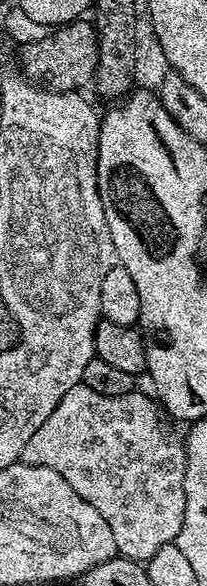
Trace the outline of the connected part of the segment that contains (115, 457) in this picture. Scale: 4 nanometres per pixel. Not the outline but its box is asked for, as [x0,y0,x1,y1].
[20,383,188,563]

